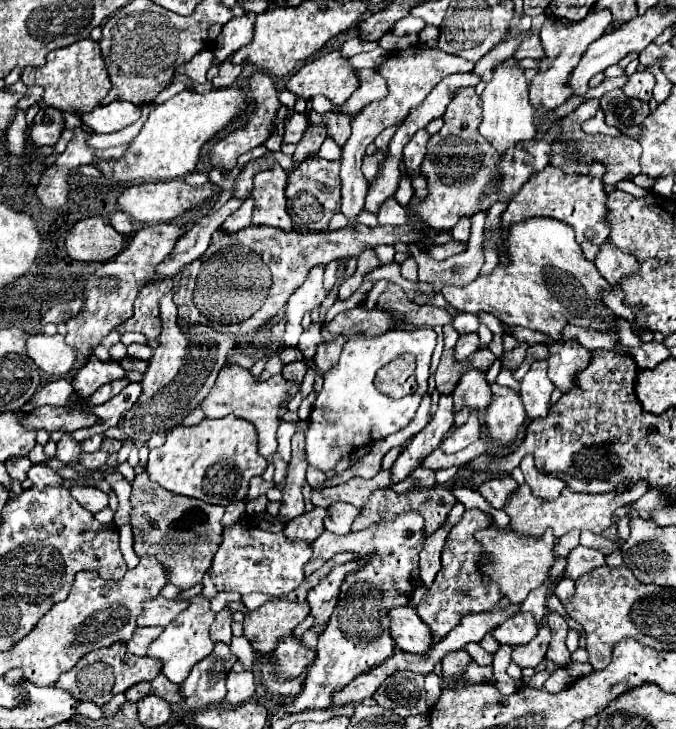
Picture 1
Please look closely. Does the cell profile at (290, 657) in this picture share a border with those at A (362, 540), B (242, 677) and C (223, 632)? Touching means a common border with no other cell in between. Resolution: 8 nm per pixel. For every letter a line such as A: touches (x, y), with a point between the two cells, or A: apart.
A: touches (315, 658)
B: apart
C: apart

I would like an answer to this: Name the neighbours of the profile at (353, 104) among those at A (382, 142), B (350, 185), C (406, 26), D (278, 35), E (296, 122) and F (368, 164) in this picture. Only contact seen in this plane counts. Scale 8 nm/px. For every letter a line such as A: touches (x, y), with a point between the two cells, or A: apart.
A: apart
B: touches (377, 99)
C: apart
D: apart
E: apart
F: apart

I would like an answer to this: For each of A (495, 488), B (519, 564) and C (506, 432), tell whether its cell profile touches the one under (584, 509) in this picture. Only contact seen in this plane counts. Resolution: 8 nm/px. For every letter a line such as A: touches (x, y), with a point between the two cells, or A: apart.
A: touches (510, 497)
B: touches (526, 533)
C: apart

